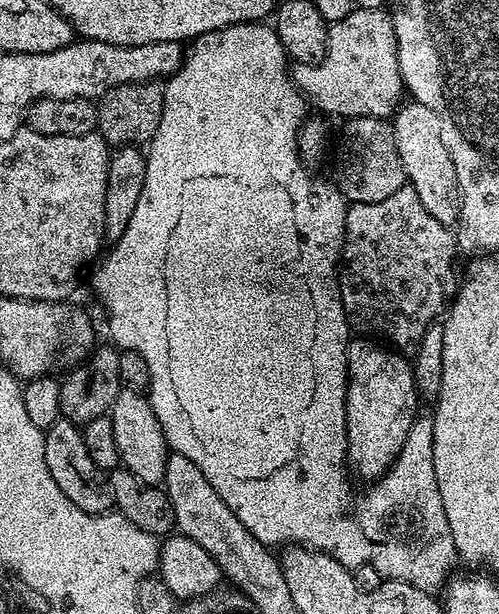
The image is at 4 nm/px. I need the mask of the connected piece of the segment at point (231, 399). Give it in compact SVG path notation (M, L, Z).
M243 21L239 25L230 25L228 29L220 29L218 33L205 33L201 39L194 42L194 45L195 50L192 53L190 50L184 56L183 64L179 66L174 75L166 78L163 87L161 123L153 135L153 139L145 149L147 154L145 187L141 187L141 199L137 199L137 207L133 210L133 219L129 219L129 227L125 227L125 235L121 235L121 239L113 242L110 246L111 250L109 250L110 248L106 250L106 253L108 252L107 258L105 258L105 253L105 256L102 258L102 261L104 260L103 266L95 273L95 281L99 284L99 293L103 296L103 305L107 308L107 329L111 332L113 339L111 341L120 350L132 349L137 351L141 355L141 359L145 359L145 363L149 363L149 367L153 367L153 365L167 365L167 373L175 373L175 397L183 397L183 421L167 421L167 430L165 431L165 427L161 427L165 439L172 450L178 451L178 453L186 457L195 458L197 467L201 467L205 479L209 479L209 483L213 483L213 491L217 491L217 495L221 495L221 499L225 499L225 507L229 507L229 511L233 511L233 515L237 515L237 519L241 519L244 527L261 544L268 547L276 547L275 545L279 545L278 547L301 545L309 549L316 549L322 553L328 553L333 559L337 559L342 565L348 567L357 565L370 567L371 557L375 557L375 561L383 561L383 557L387 557L387 565L391 565L390 580L392 581L408 581L410 585L427 587L430 586L431 577L436 576L435 581L439 584L439 587L446 586L449 578L452 576L451 568L457 565L457 555L451 543L449 523L445 519L445 507L441 507L441 491L437 491L437 475L433 475L433 416L416 416L415 422L413 422L410 431L407 433L407 441L403 445L401 456L395 460L394 465L382 477L378 478L374 483L368 484L371 486L368 487L367 494L359 493L355 497L354 491L351 490L351 481L347 478L347 473L349 474L347 462L347 343L352 340L353 330L347 323L347 312L339 294L339 274L337 270L341 265L343 234L347 231L347 210L349 205L334 184L327 182L326 185L325 182L311 177L310 171L306 169L308 166L299 154L299 129L302 128L309 117L309 112L307 112L309 105L303 94L299 92L298 85L289 76L289 58L283 49L281 39L276 35L274 28L270 24L263 21Z

